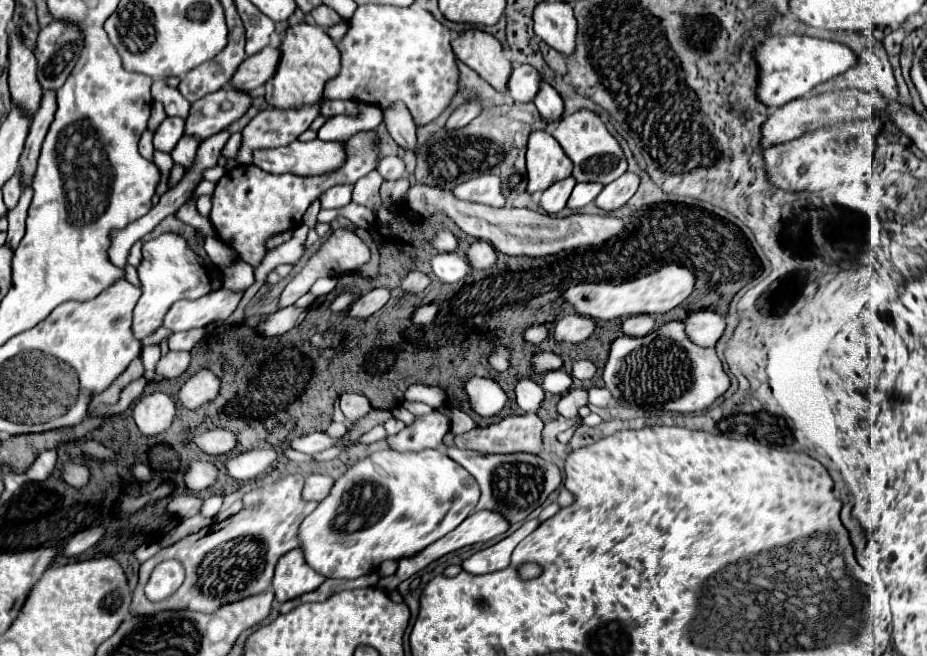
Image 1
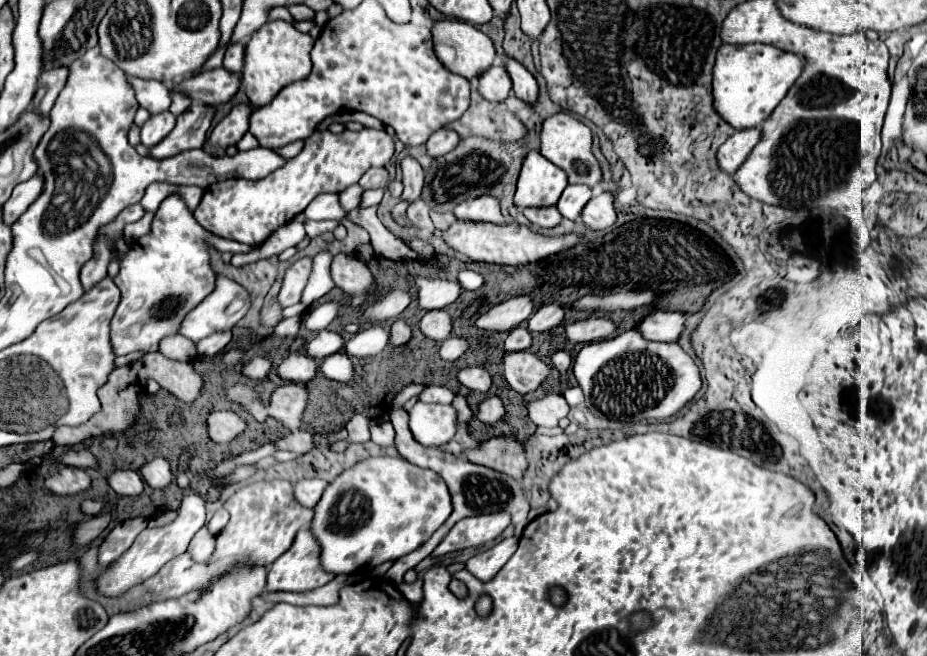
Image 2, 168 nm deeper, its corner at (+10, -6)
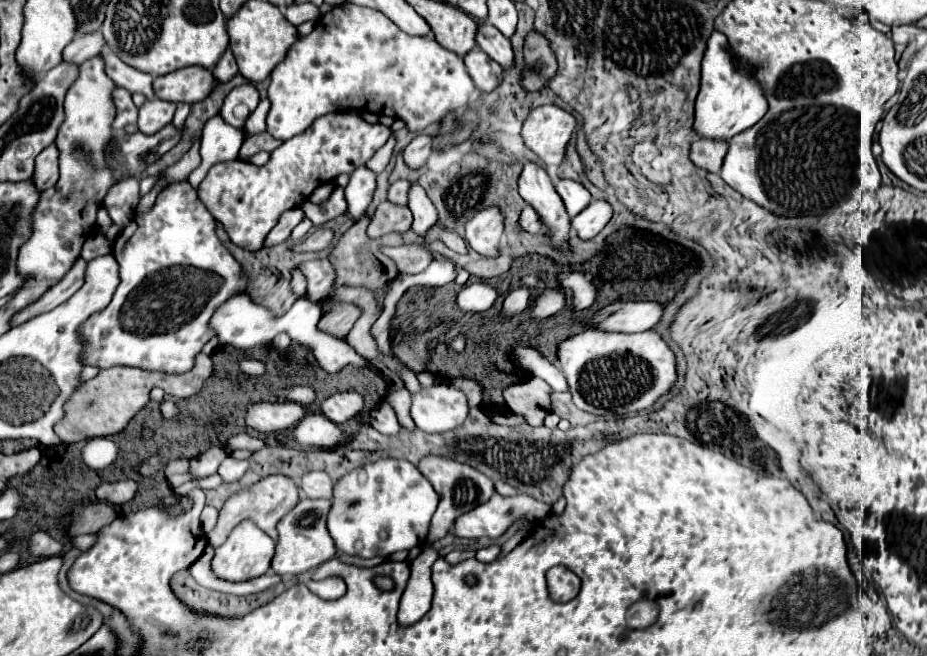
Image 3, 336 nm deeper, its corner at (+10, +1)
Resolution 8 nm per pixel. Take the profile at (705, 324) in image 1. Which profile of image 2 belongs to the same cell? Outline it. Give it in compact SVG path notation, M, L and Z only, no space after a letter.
M653 312L637 326L649 340L677 342L685 330L685 314L681 312Z

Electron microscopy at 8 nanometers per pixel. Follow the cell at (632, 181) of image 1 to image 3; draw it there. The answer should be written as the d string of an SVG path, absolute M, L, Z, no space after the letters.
M591 201L577 217L571 219L573 233L587 241L593 239L611 219L611 205L607 201Z

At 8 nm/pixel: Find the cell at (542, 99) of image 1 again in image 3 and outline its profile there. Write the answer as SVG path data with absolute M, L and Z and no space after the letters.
M479 23L477 25L477 47L485 51L491 59L495 59L503 69L513 63L513 51L509 39L505 39L493 25Z

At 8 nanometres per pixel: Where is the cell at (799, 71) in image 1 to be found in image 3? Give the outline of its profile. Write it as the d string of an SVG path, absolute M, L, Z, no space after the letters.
M713 31L707 41L705 57L701 63L701 87L695 99L693 131L707 139L729 141L733 135L753 127L765 113L767 103L761 87L757 87L757 83L753 83L745 71L735 67L725 35Z

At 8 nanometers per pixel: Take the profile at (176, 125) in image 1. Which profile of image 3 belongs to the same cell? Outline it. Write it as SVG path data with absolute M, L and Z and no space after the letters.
M151 99L145 101L139 107L139 131L145 135L157 133L159 129L163 129L167 123L171 123L173 115L175 115L177 105L169 103L169 101L161 101L161 99Z

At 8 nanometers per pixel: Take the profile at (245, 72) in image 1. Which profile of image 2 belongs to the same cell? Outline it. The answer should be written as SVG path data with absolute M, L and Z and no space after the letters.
M215 68L181 80L179 84L173 86L173 90L185 90L187 94L193 94L193 100L217 106L229 102L237 94L239 84L241 84L239 72Z

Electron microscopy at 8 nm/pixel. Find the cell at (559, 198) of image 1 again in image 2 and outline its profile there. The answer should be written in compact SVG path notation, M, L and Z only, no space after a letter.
M545 206L545 208L525 208L523 210L525 218L535 224L535 226L543 226L543 228L553 228L561 222L561 214L555 206Z

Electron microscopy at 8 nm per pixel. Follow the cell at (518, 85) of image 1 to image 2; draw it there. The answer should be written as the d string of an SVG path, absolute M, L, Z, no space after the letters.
M491 66L485 70L485 74L479 78L479 94L489 102L503 102L509 98L513 88L513 82L509 80L509 74L505 68Z

